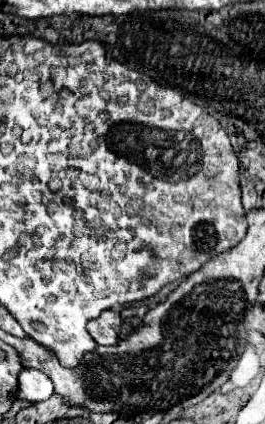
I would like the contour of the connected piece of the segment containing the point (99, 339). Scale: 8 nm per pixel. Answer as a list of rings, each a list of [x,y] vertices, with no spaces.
[[[115,310],[101,312],[95,320],[87,322],[87,332],[101,346],[111,346],[119,342],[121,334],[121,316]]]

